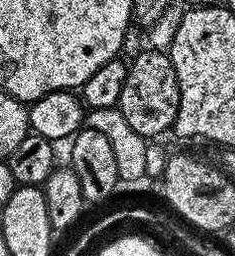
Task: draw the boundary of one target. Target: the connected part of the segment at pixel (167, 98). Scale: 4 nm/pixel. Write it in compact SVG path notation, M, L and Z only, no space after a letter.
M147 49L130 60L117 108L135 132L146 139L153 139L166 130L168 132L174 126L179 105L180 85L166 50Z

